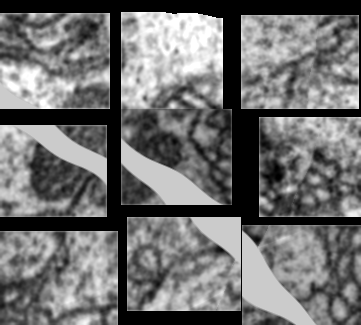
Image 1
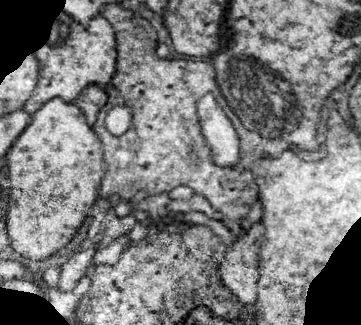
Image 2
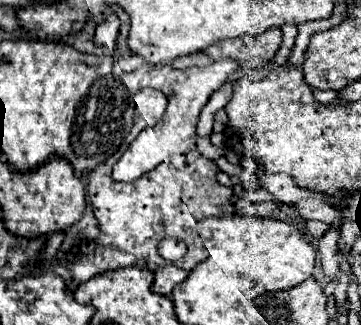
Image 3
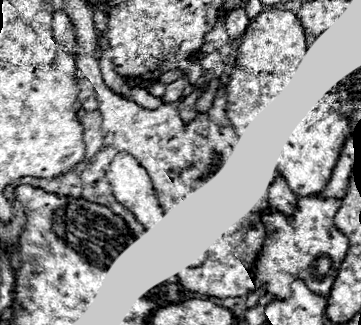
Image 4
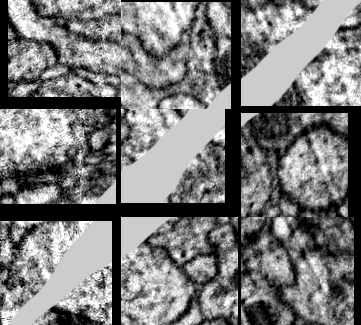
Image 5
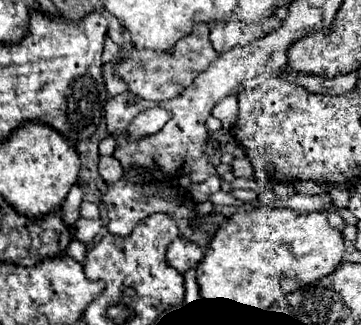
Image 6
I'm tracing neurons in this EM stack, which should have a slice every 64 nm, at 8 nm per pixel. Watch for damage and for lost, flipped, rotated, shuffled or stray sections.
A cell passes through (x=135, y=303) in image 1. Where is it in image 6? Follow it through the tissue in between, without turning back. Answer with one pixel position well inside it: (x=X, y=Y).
(x=183, y=254)

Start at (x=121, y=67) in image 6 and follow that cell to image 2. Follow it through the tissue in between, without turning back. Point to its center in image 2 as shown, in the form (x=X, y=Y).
(x=255, y=214)

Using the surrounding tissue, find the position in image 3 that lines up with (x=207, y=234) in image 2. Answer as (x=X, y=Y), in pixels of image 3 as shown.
(x=230, y=98)

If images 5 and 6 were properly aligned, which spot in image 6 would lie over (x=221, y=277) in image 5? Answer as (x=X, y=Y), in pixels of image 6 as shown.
(x=162, y=273)

